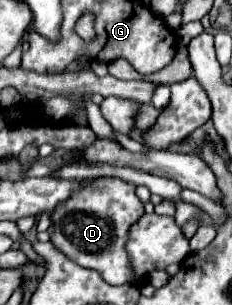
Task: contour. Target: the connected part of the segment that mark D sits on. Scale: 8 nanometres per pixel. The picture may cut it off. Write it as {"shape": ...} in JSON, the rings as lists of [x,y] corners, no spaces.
{"shape":[[[105,178],[97,184],[101,188],[83,188],[55,208],[49,228],[51,242],[75,264],[97,270],[107,284],[141,286],[141,280],[135,278],[135,272],[131,272],[131,260],[127,258],[125,246],[127,232],[143,216],[143,202],[135,194],[135,184],[119,178]]]}

